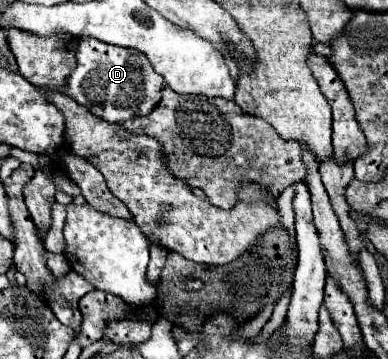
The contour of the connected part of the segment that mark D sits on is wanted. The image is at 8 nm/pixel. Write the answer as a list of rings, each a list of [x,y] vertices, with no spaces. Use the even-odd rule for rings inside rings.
[[[81,38],[77,48],[77,66],[63,92],[91,110],[97,118],[111,124],[123,124],[135,116],[149,116],[161,100],[163,84],[165,80],[153,70],[143,52],[105,44],[97,38]]]

